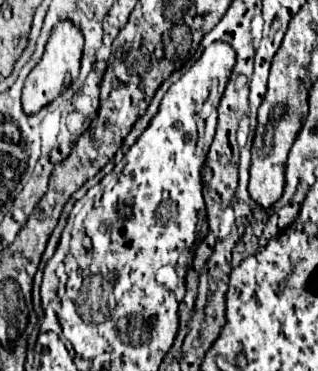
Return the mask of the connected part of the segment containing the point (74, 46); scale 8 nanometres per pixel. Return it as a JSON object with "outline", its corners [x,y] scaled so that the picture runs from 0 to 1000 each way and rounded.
{"outline":[[[189,57],[189,67],[176,67],[176,78],[164,84],[164,100],[145,121],[132,164],[101,186],[101,197],[82,213],[82,229],[69,245],[69,294],[82,310],[113,310],[138,283],[189,261],[189,251],[208,245],[220,224],[245,213],[258,127],[264,127],[264,105],[252,100],[252,84],[220,57]]]}

